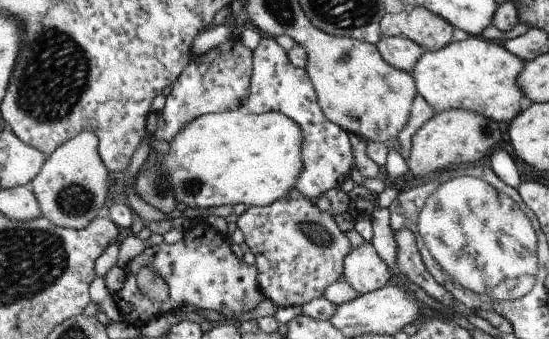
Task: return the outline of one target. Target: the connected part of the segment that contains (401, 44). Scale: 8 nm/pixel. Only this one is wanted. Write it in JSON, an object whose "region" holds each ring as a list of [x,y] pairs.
{"region":[[[404,35],[382,36],[376,46],[387,64],[410,75],[413,74],[417,60],[425,54],[424,48]]]}

